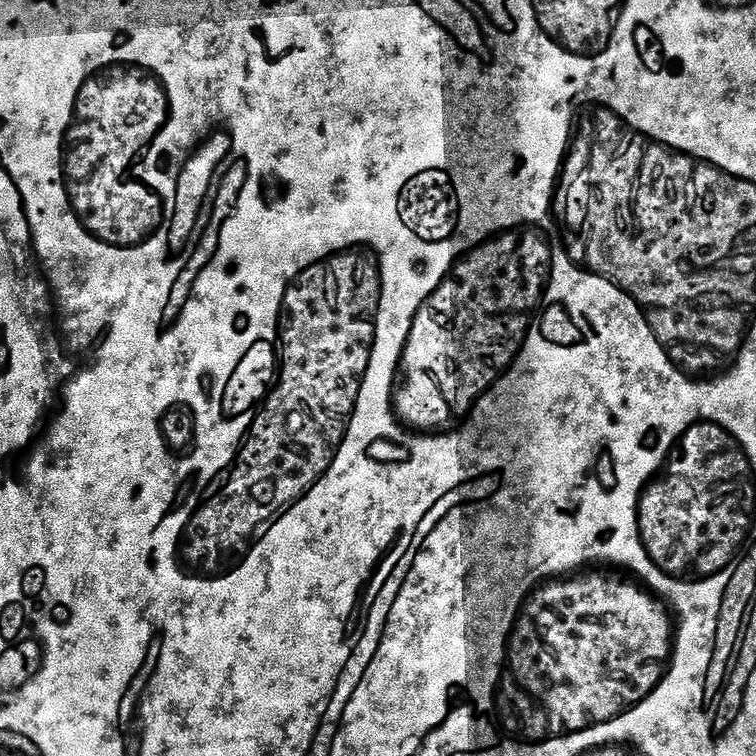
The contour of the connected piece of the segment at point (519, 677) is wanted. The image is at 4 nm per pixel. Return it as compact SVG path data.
M588 570L583 574L573 575L571 578L553 578L541 583L525 599L524 607L520 615L516 617L516 625L512 627L512 635L508 637L506 663L502 669L495 703L495 707L498 709L499 723L502 728L502 723L504 723L505 729L503 728L503 731L509 737L520 742L539 742L551 740L557 736L566 736L570 732L581 732L587 728L593 728L595 724L606 724L616 716L621 716L623 712L629 712L636 704L641 704L663 680L672 659L672 645L674 643L674 620L669 609L639 583L633 582L631 579L628 579L629 581L619 580L616 576L603 576L600 572L603 571Z

